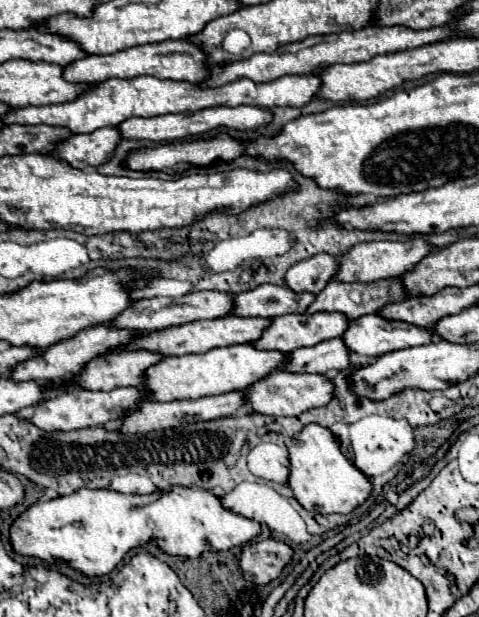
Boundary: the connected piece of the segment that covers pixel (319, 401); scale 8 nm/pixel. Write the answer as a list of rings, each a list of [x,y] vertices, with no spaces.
[[[274,371],[268,377],[252,383],[246,389],[244,403],[252,407],[254,413],[260,415],[300,415],[312,407],[322,407],[330,401],[334,385],[326,381],[322,375],[310,375],[310,373],[288,373],[288,371]]]

